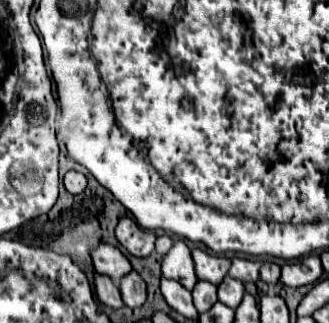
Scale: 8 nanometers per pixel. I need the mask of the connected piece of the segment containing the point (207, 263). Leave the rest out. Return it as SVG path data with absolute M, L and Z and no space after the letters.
M201 248L193 250L193 262L195 262L197 278L207 280L211 284L221 284L223 278L227 276L227 272L229 272L229 266L231 266L229 258L209 254Z

